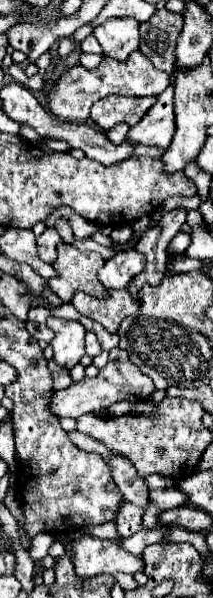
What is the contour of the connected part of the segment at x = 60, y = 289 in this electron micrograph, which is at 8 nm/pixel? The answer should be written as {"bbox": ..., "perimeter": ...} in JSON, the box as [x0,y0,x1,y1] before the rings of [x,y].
{"bbox":[49,244,105,302],"perimeter":[[[61,244],[57,248],[57,258],[53,268],[57,270],[59,278],[49,280],[49,288],[57,294],[63,302],[71,302],[77,290],[83,290],[95,298],[105,298],[105,288],[97,278],[99,268],[105,264],[101,254],[97,252],[79,252],[75,246]]]}

